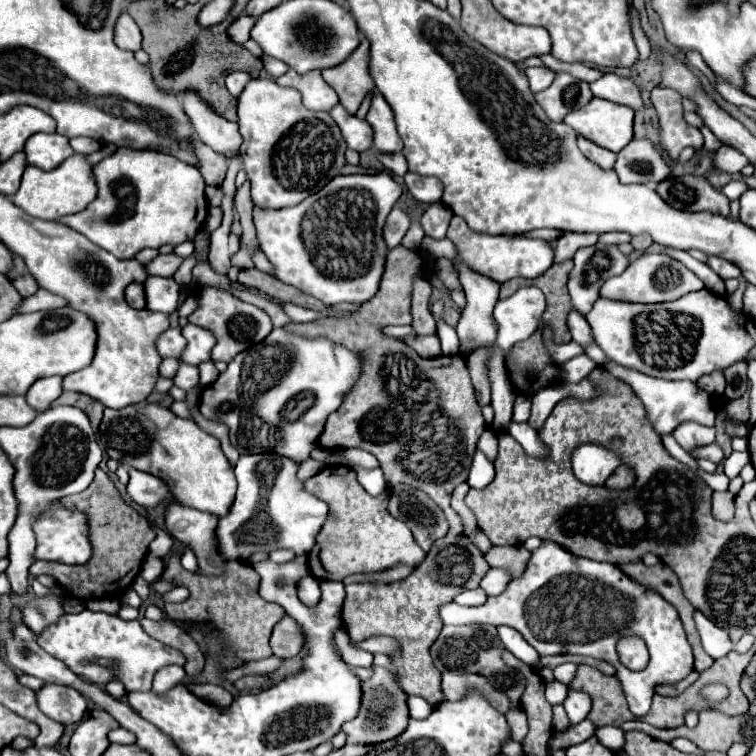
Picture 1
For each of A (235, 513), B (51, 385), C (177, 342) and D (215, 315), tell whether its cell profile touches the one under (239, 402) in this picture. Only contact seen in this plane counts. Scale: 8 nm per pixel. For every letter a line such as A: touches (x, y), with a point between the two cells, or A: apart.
A: touches (269, 452)
B: apart
C: apart
D: touches (251, 346)

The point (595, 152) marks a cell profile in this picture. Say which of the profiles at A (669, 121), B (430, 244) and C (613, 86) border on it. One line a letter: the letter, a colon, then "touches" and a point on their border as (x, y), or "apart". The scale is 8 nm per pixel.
A: apart
B: apart
C: apart

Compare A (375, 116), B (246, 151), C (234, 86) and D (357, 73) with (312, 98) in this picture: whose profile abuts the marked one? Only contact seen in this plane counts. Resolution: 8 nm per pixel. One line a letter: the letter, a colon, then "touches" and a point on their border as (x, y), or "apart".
A: apart
B: touches (300, 97)
C: apart
D: touches (330, 86)

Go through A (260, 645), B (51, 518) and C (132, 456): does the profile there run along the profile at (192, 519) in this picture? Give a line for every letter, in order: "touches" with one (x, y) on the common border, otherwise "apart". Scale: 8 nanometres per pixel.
A: touches (214, 574)
B: apart
C: touches (195, 508)

